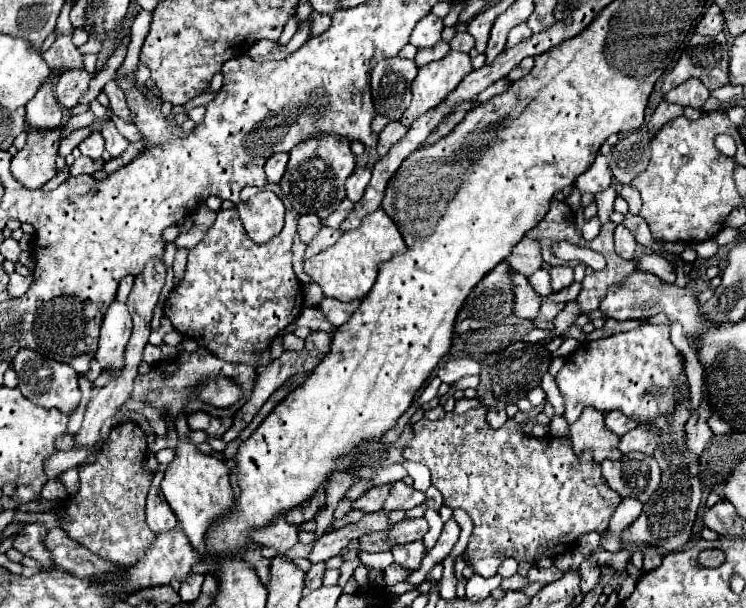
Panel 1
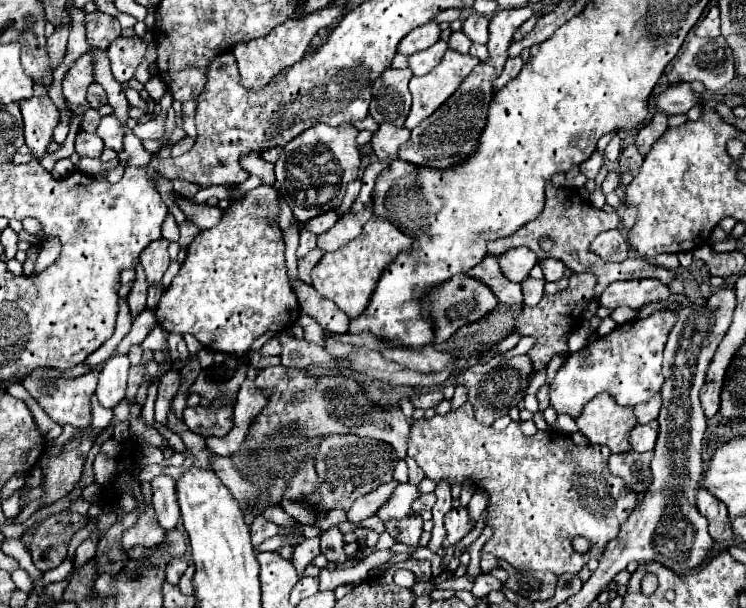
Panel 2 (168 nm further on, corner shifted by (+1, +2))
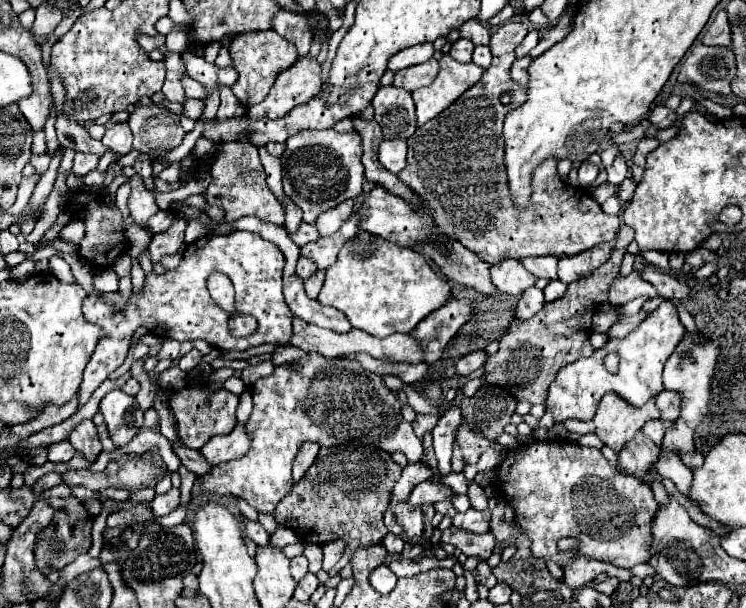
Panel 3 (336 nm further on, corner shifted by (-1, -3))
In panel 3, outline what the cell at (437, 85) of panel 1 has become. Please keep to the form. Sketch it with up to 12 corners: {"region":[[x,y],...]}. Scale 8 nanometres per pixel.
{"region":[[445,54],[437,78],[415,90],[417,124],[433,120],[465,90],[483,68]]}

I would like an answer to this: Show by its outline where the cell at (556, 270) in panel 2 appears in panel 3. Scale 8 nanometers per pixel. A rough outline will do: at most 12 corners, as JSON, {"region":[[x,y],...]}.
{"region":[[523,258],[521,264],[537,278],[557,278],[557,258]]}

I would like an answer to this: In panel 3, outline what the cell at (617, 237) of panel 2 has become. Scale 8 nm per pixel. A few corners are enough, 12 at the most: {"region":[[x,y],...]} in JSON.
{"region":[[611,244],[559,258],[565,284],[589,276],[611,256]]}

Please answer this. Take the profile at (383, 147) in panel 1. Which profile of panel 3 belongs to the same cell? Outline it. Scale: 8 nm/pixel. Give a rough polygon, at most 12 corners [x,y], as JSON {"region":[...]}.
{"region":[[383,140],[379,162],[393,174],[405,168],[405,140]]}

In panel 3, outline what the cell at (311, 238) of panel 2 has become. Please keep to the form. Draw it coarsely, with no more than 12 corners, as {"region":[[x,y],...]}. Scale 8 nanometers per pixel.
{"region":[[301,256],[297,274],[301,280],[313,276],[317,266],[309,258]]}

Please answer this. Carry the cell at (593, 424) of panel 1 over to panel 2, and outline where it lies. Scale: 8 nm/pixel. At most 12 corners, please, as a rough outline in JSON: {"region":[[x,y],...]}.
{"region":[[603,393],[575,419],[593,445],[629,451],[629,407]]}

